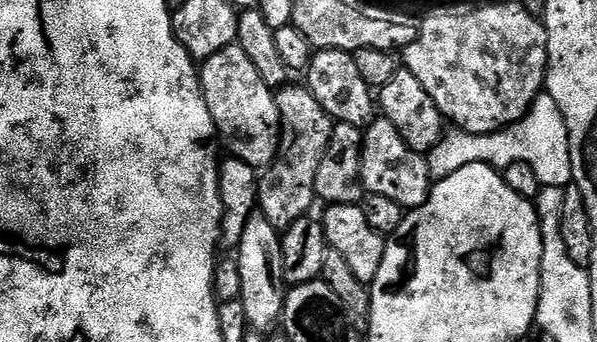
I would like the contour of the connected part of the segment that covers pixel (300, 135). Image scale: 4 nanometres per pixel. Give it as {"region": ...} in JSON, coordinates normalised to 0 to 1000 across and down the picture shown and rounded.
{"region":[[[479,249],[462,269],[471,354],[482,395],[481,427],[430,529],[436,626],[454,646],[466,681],[476,681],[482,664],[494,658],[494,646],[513,637],[523,620],[518,614],[531,582],[528,518],[534,506],[534,471],[541,471],[541,447],[548,447],[548,412],[554,412],[561,357],[544,327],[541,307],[528,295],[516,251],[491,251]]]}

